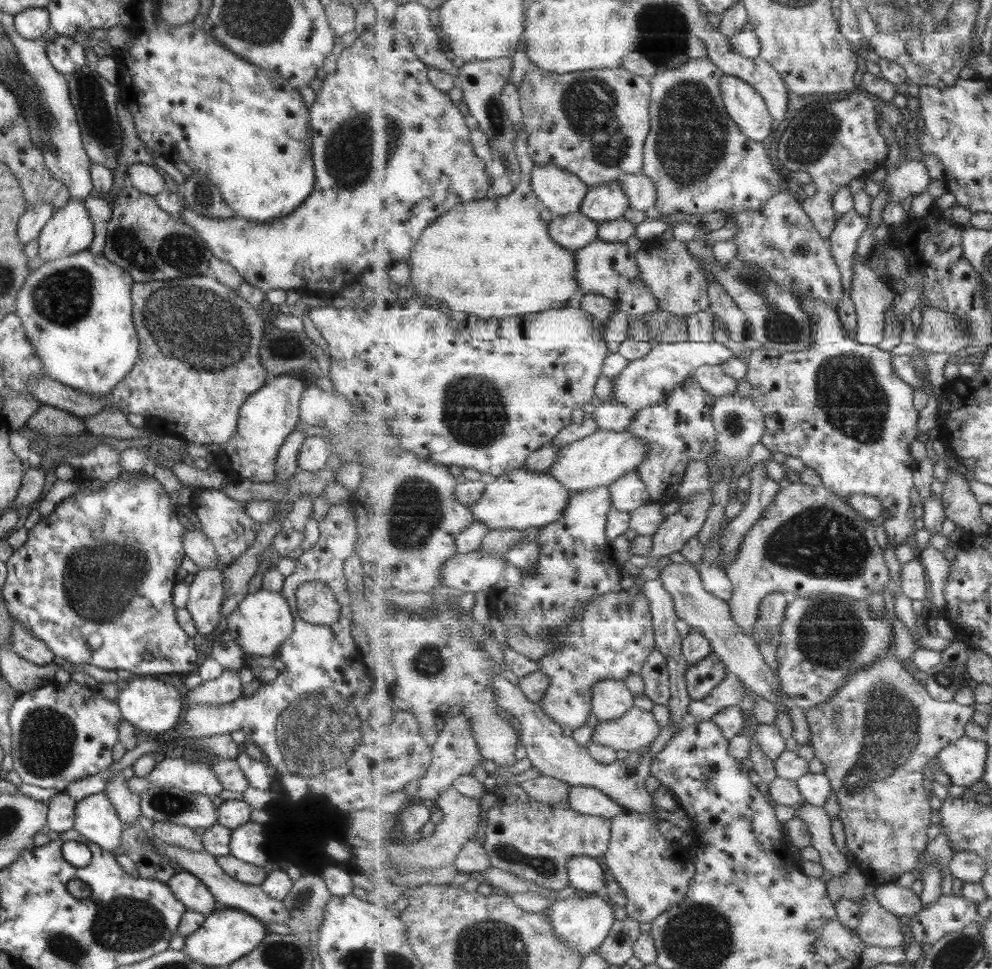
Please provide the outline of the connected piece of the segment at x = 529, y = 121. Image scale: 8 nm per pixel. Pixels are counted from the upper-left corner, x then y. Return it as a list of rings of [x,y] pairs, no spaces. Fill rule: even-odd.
[[[531,67],[519,89],[528,141],[528,154],[535,164],[559,166],[576,174],[589,187],[610,184],[624,174],[645,170],[645,143],[652,129],[653,84],[626,68],[603,68],[559,74]]]

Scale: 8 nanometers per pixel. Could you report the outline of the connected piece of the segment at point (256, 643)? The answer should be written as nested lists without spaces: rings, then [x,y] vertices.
[[[260,588],[254,593],[245,593],[237,607],[227,615],[226,626],[244,655],[268,657],[275,656],[281,642],[291,635],[293,621],[287,599],[280,592]]]

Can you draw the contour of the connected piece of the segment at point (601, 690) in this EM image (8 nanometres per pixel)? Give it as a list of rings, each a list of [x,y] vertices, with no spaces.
[[[603,679],[592,686],[592,712],[601,720],[621,718],[634,707],[634,702],[622,680]]]

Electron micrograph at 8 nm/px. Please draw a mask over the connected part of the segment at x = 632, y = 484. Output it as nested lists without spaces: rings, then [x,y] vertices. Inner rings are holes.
[[[628,472],[608,486],[613,497],[613,507],[631,513],[649,503],[651,493],[638,472]]]

